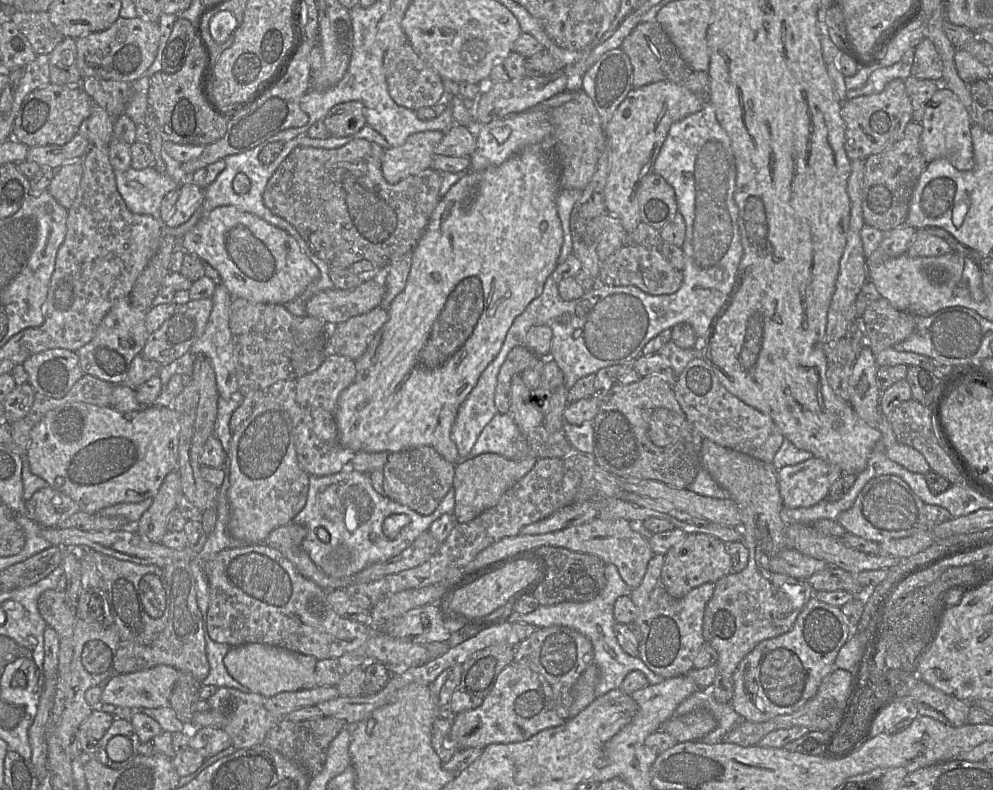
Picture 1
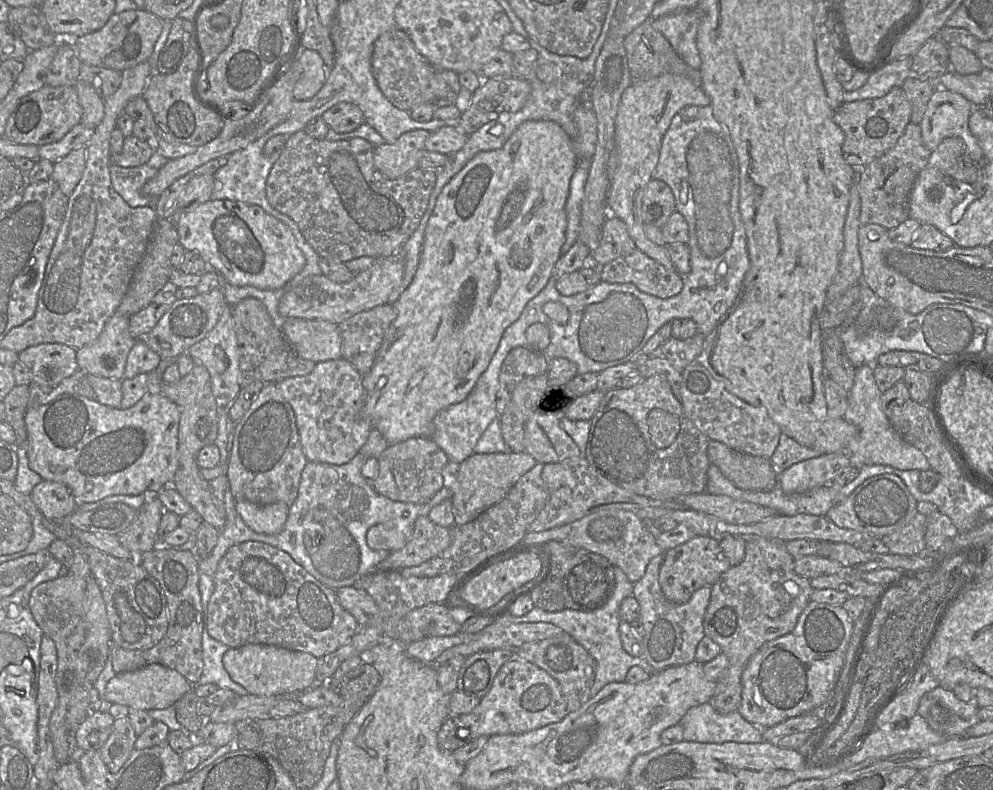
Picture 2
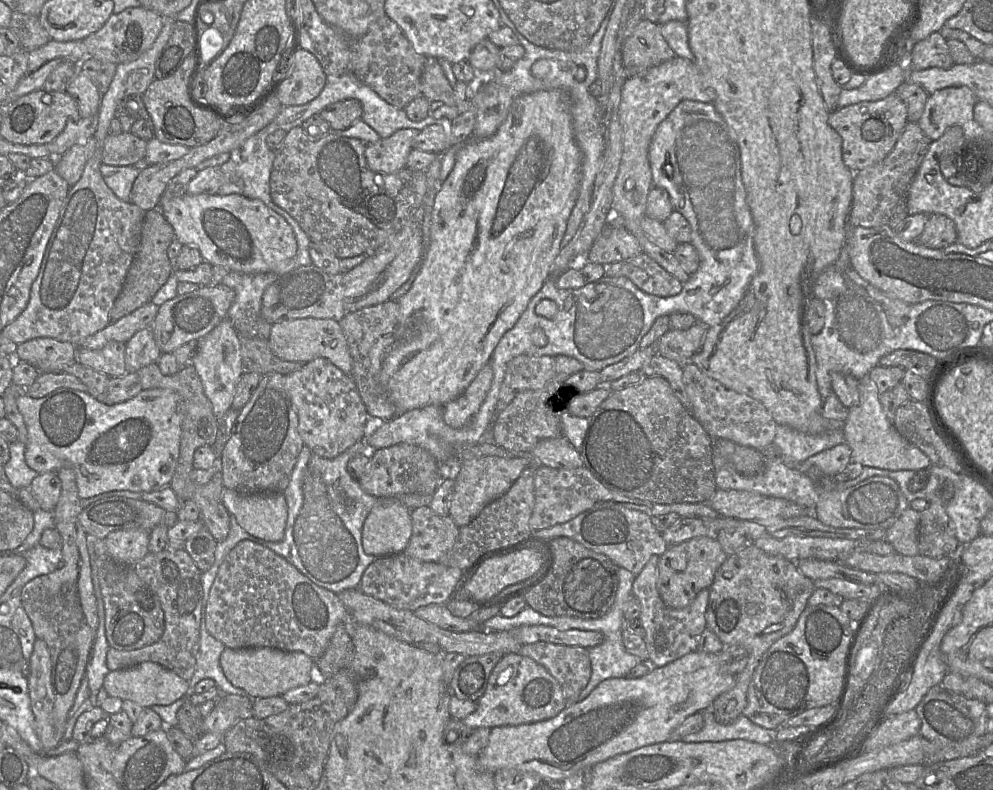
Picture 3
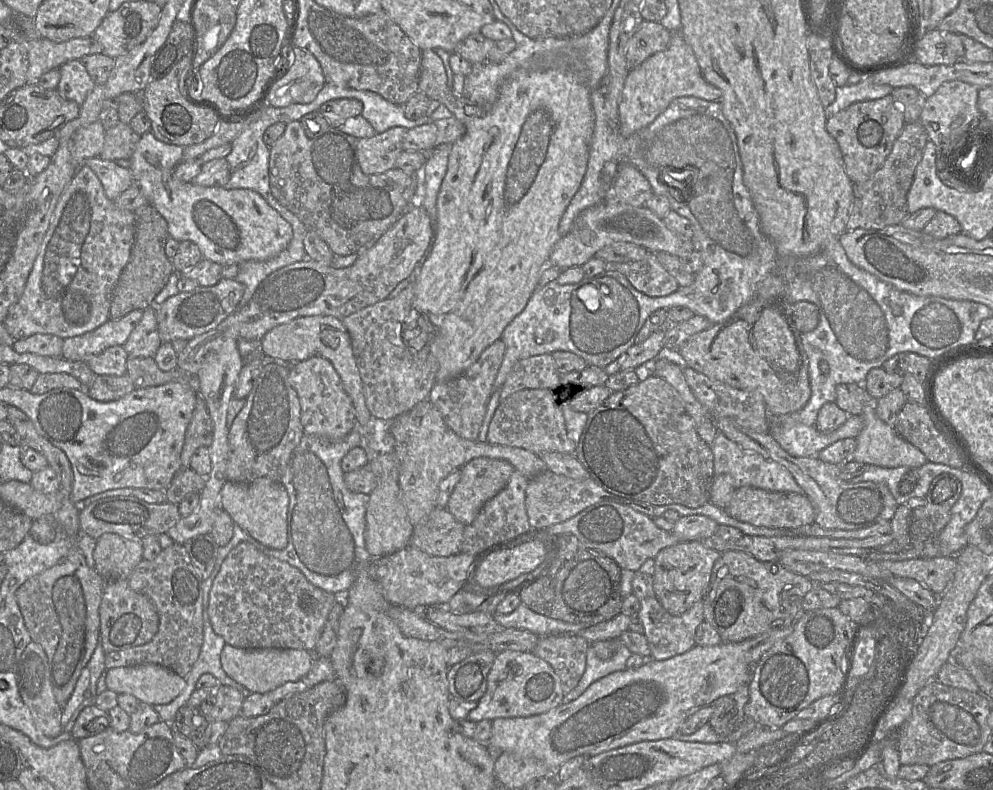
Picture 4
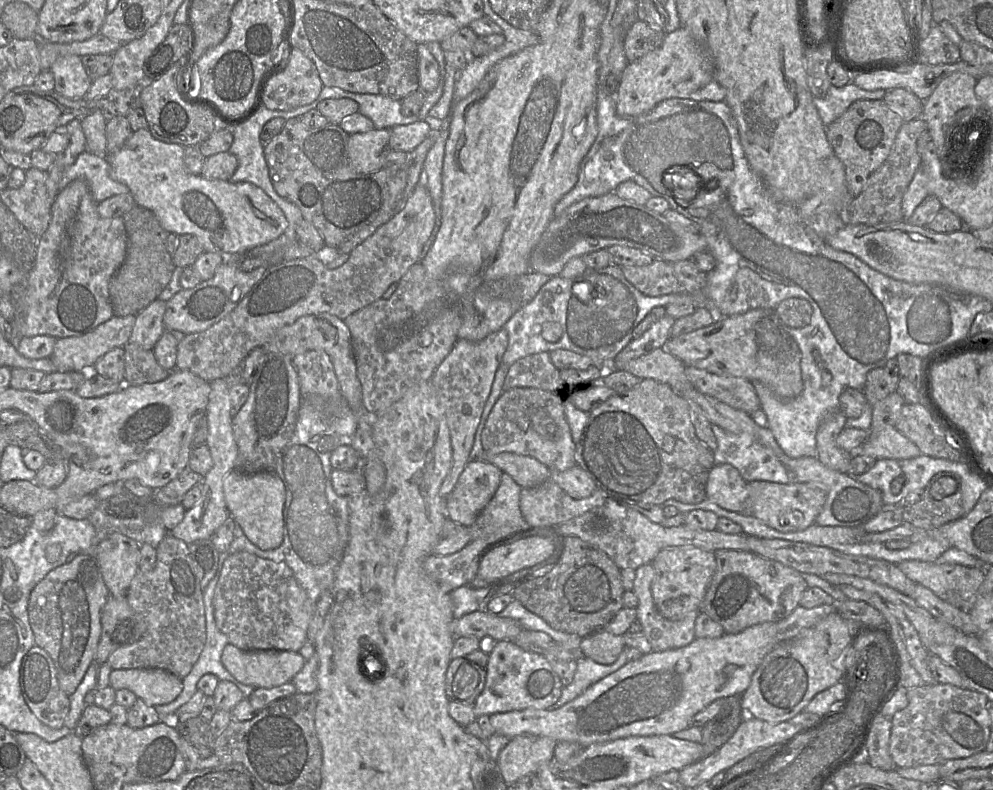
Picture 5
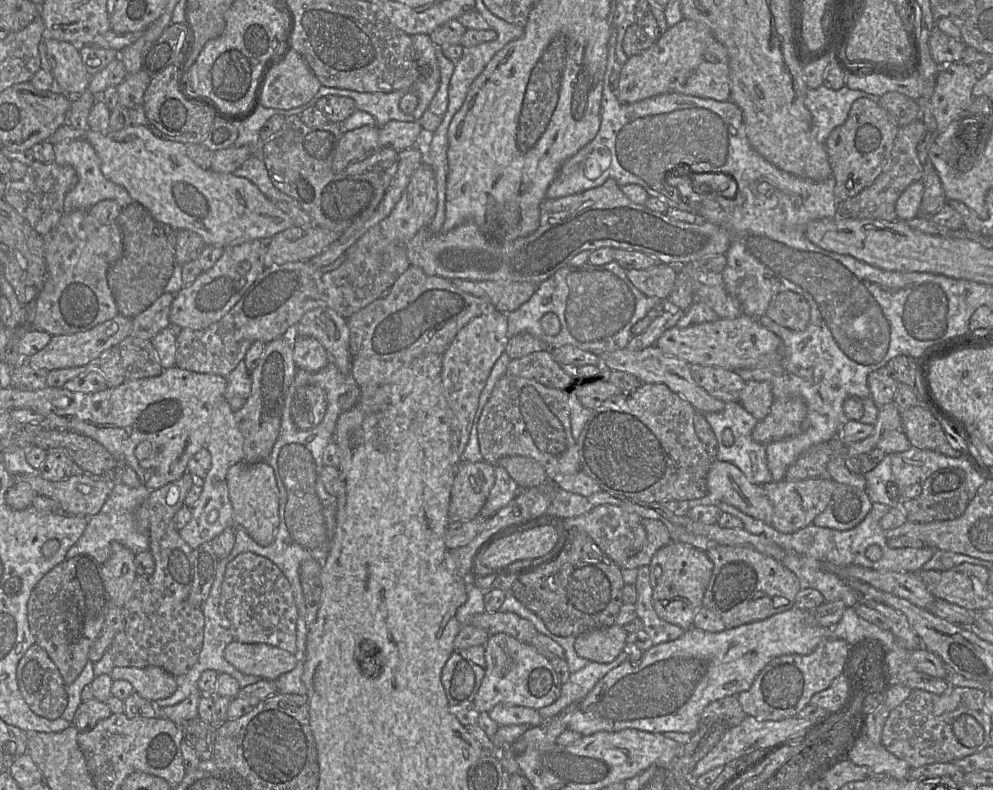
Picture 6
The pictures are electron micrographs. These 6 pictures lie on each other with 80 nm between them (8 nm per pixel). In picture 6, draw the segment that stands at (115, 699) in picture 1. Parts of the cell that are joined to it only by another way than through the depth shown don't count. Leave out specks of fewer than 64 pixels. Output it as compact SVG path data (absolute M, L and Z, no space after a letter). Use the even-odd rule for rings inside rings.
M114 667L110 676L129 682L135 693L150 702L168 698L177 689L176 677L159 667Z

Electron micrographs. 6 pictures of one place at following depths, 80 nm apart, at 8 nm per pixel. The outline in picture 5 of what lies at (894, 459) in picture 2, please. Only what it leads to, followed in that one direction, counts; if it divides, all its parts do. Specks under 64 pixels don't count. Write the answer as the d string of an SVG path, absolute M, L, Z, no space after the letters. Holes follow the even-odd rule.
M886 426L881 431L869 431L869 437L862 444L862 455L872 456L876 459L910 459L921 455L920 449L904 436L895 426Z

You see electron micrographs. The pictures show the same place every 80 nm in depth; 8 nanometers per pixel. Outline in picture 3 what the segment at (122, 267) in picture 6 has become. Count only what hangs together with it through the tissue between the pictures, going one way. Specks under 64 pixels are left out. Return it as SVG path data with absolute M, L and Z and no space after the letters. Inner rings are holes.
M159 208L146 211L141 233L139 249L127 272L123 287L110 311L112 322L121 319L134 310L152 301L158 290L166 283L174 270L173 263L167 256L170 243L175 240L175 232Z

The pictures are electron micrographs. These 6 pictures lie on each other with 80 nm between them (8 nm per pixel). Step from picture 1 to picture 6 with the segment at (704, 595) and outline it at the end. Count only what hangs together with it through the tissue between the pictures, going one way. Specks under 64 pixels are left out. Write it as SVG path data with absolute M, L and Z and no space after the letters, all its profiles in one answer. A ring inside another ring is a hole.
M649 566L638 568L634 585L637 590L635 604L637 616L643 624L643 630L650 636L653 645L670 642L681 637L685 630L662 620L653 608Z

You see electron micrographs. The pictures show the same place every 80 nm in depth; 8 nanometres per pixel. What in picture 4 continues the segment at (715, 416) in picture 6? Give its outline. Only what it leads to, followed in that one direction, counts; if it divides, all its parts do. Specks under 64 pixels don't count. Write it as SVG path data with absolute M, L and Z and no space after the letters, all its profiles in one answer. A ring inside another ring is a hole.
M719 430L710 447L713 452L714 474L729 474L733 479L735 489L747 486L772 492L803 492L792 474L784 466L771 459L766 459L753 450L742 449Z

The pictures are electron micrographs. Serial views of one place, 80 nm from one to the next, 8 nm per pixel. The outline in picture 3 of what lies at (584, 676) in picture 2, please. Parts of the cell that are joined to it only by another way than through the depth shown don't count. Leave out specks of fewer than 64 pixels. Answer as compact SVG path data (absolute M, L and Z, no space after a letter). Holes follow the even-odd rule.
M536 642L523 645L519 654L541 664L557 679L568 704L590 680L591 661L585 647Z

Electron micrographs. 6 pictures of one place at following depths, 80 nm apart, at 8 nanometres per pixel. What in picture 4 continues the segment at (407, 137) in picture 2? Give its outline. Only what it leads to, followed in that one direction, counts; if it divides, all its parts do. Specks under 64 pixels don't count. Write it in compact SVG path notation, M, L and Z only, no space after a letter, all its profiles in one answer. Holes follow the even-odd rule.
M393 127L370 138L359 138L357 159L363 173L379 174L395 168L407 131L405 127Z

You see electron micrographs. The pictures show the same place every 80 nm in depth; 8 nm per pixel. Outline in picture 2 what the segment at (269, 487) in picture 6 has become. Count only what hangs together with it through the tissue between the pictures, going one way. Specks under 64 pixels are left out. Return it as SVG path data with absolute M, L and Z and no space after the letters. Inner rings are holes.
M236 501L235 508L250 529L268 535L282 530L289 510L284 502L257 505L249 501Z

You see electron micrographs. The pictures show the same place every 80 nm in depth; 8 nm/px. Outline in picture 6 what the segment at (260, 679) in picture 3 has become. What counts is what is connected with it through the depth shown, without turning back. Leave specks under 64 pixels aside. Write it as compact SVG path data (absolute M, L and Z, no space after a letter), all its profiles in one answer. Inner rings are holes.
M236 640L224 649L225 660L245 675L277 680L294 669L300 656L267 644L245 644Z

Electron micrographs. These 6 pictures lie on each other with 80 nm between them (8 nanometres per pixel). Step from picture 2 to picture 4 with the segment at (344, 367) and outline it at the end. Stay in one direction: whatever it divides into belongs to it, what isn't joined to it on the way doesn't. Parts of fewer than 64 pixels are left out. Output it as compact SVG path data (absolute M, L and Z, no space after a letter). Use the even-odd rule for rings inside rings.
M321 356L289 364L291 364L289 381L300 401L304 432L323 437L330 442L345 438L357 426L357 420L351 398L344 390L333 364Z

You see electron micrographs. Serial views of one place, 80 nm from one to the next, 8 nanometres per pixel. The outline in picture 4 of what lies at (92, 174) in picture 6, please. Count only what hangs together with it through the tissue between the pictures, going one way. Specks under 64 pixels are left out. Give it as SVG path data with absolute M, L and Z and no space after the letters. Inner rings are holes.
M101 157L87 158L81 166L88 166L94 171L106 196L112 201L133 184L129 168L120 166L114 161Z

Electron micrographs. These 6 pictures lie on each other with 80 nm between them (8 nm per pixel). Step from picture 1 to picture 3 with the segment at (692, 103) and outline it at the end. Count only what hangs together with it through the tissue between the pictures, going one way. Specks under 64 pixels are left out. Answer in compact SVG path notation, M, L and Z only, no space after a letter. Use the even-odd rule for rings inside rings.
M675 56L644 74L627 78L619 106L620 123L623 130L623 151L620 168L613 186L612 212L622 225L636 238L643 253L649 255L668 273L685 283L688 275L681 267L673 253L669 253L653 244L646 237L641 222L646 215L646 204L652 188L652 172L649 163L649 146L658 125L683 100L713 103L702 83L701 74L695 61Z

